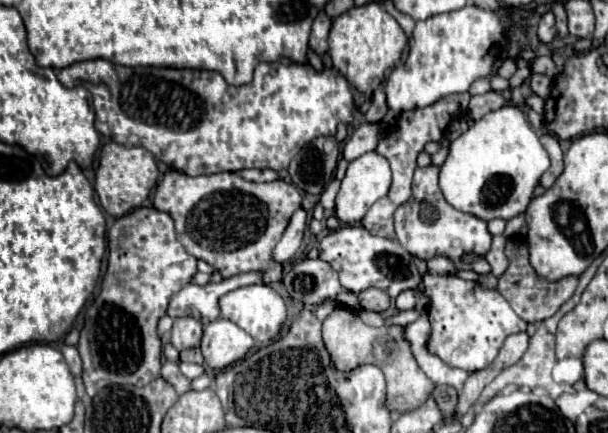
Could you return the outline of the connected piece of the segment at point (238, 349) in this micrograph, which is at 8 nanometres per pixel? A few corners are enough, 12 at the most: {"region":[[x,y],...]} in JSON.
{"region":[[229,319],[203,329],[201,353],[211,369],[245,359],[255,341]]}

